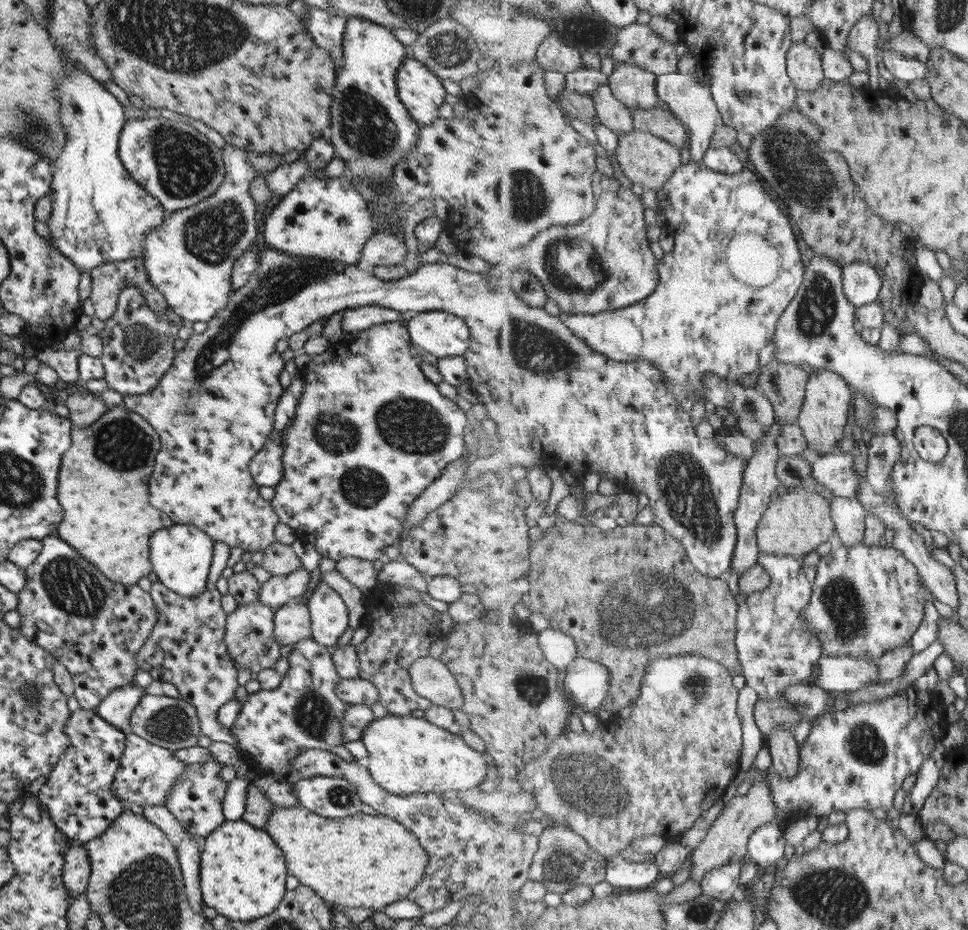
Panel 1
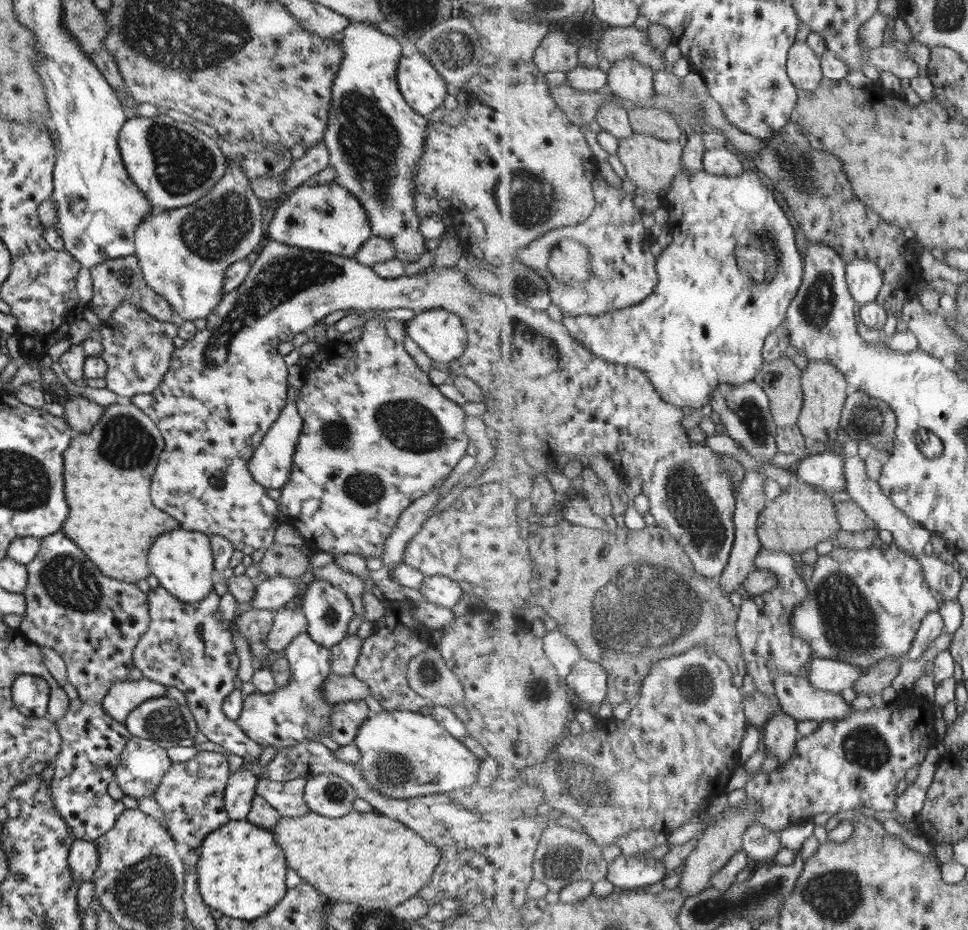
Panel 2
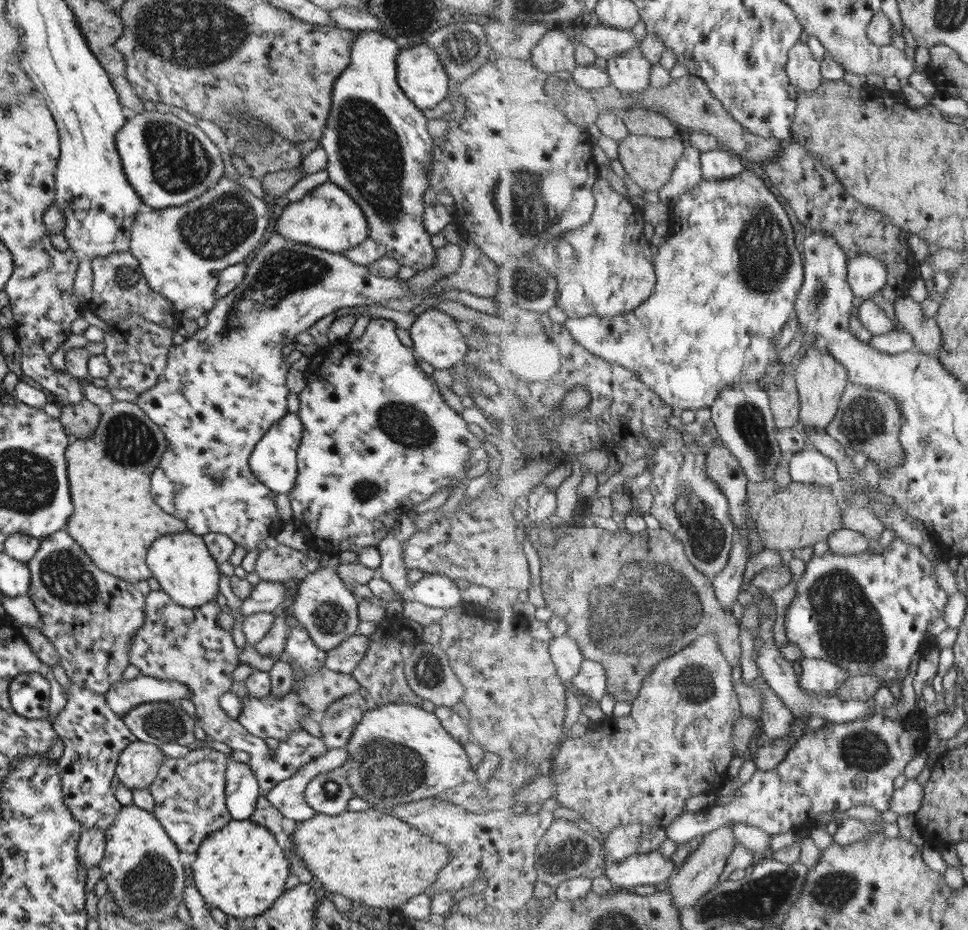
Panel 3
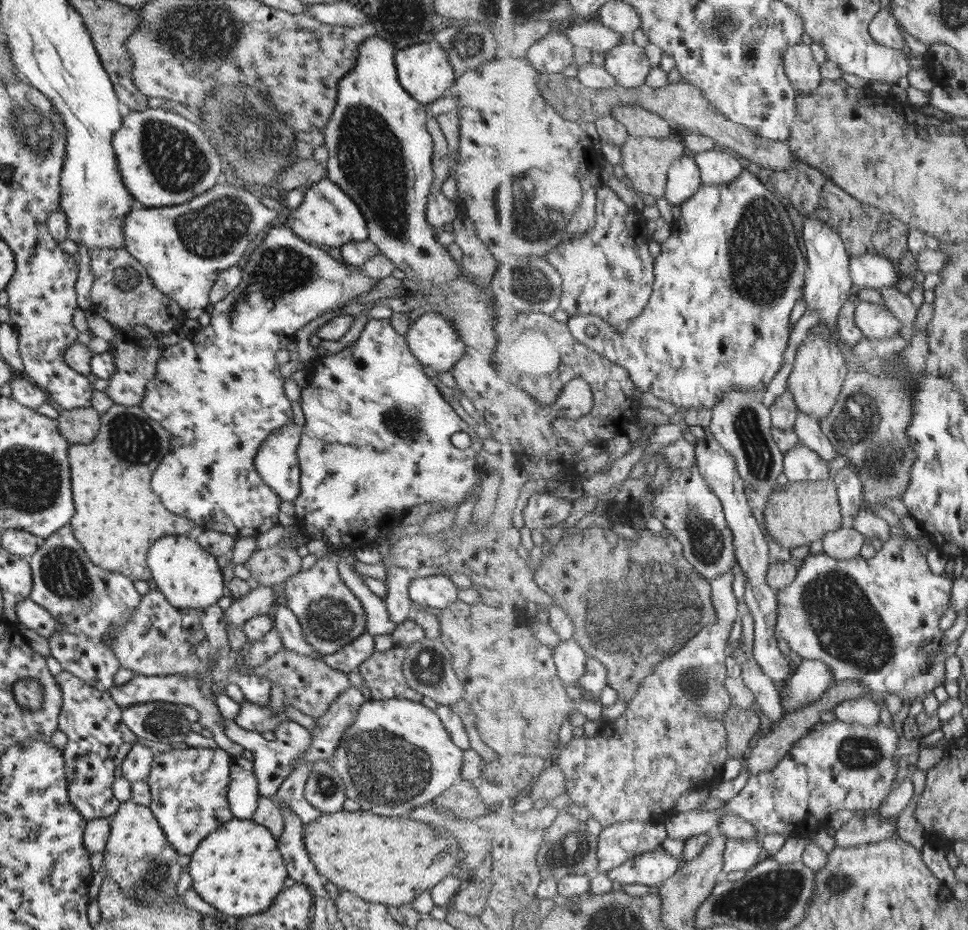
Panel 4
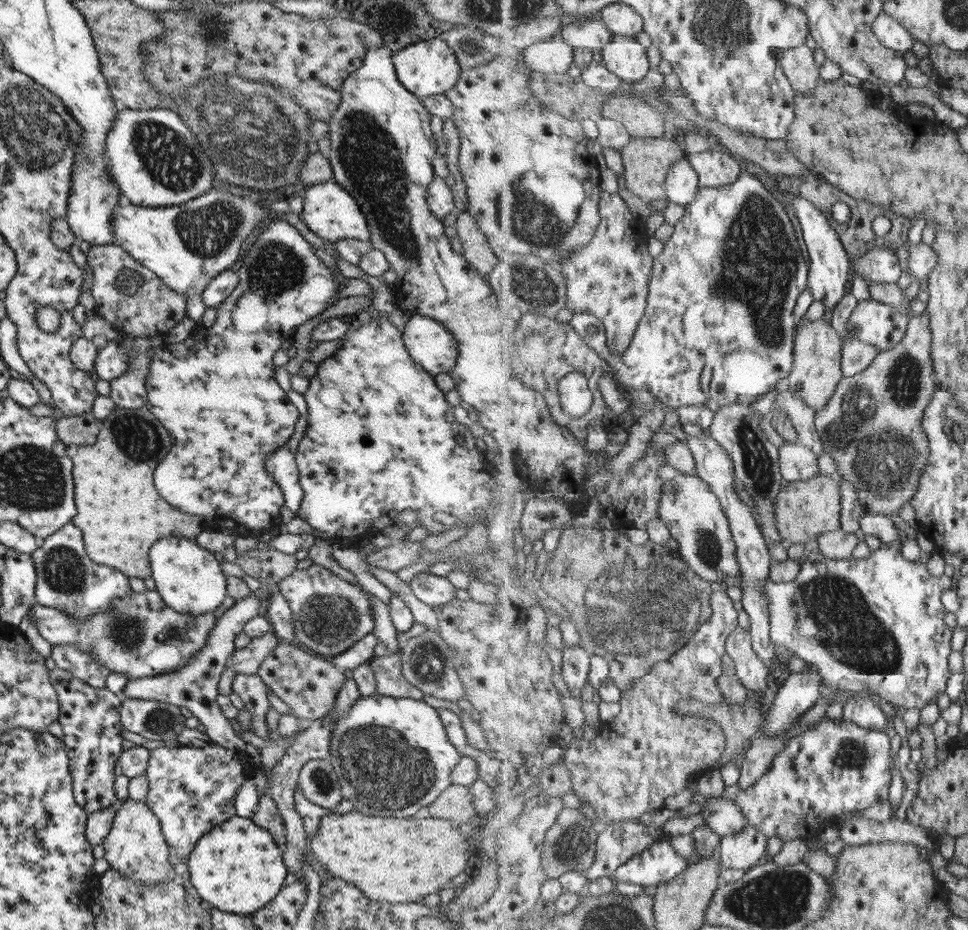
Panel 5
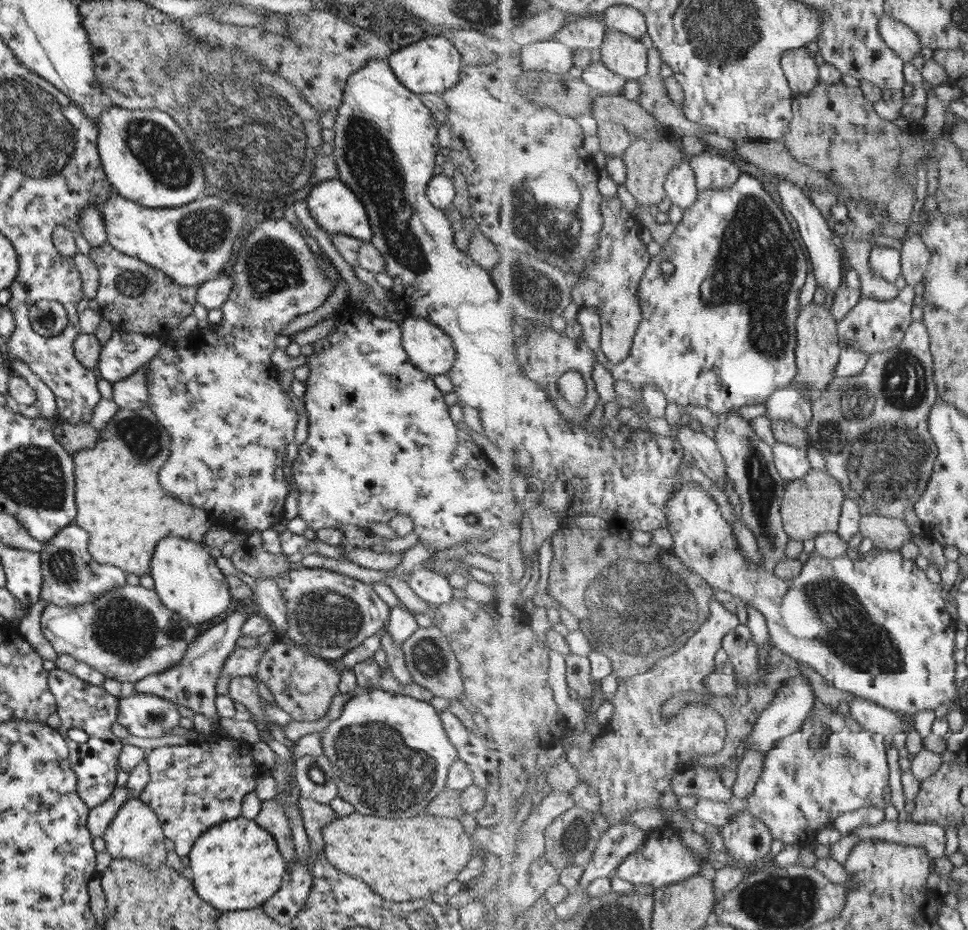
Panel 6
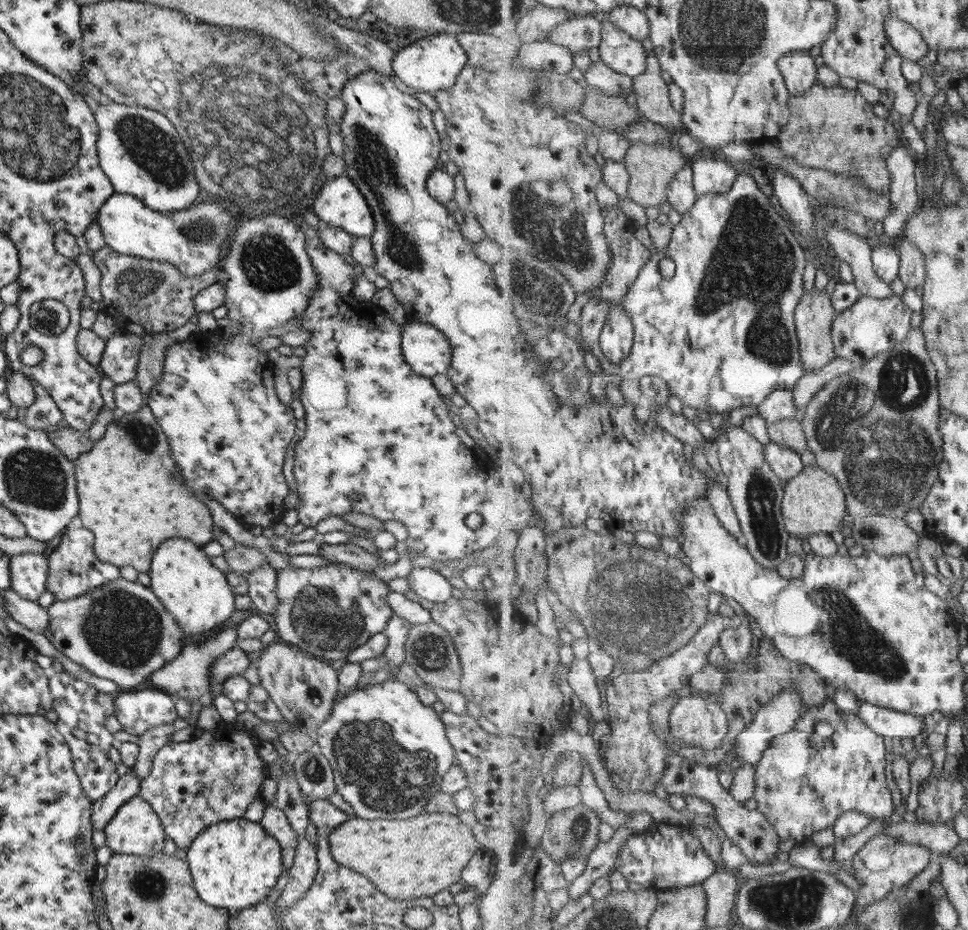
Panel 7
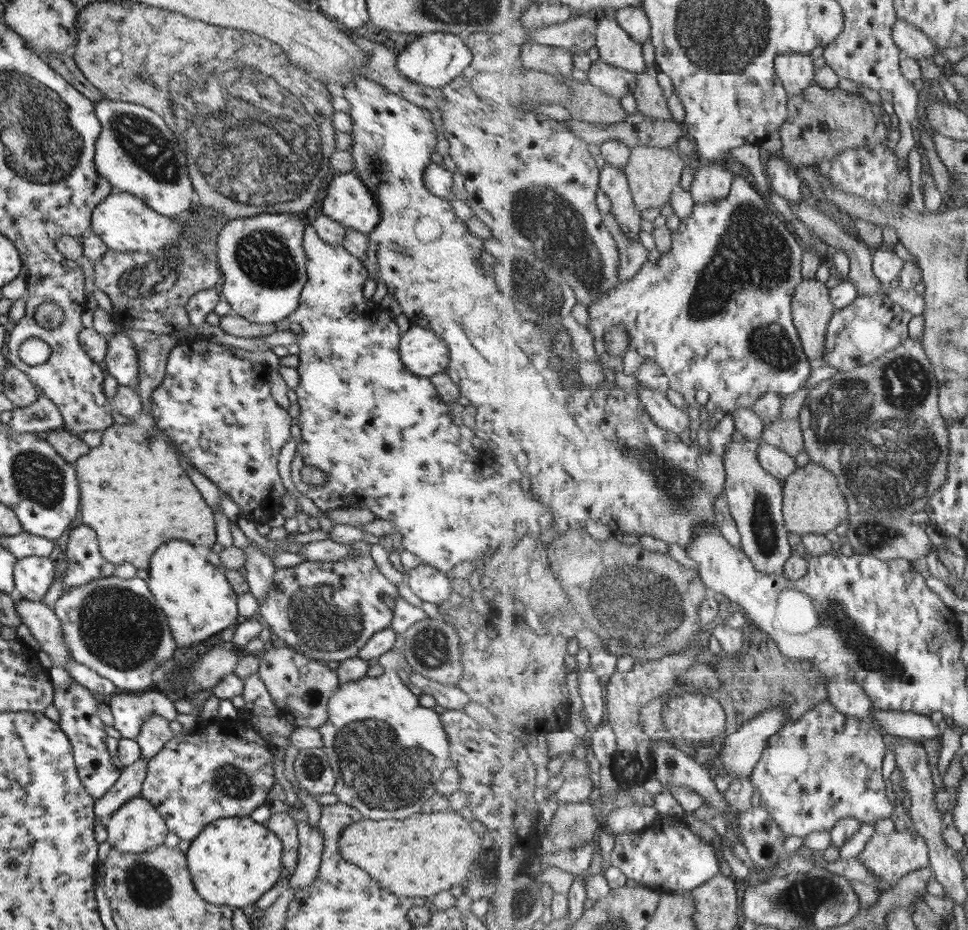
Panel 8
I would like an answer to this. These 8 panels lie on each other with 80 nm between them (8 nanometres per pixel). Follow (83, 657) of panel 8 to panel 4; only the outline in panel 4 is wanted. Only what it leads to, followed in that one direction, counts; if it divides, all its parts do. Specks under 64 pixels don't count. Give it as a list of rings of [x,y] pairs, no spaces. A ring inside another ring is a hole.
[[[148,590],[140,595],[132,617],[122,626],[110,630],[109,650],[119,669],[129,670],[133,675],[201,675],[214,689],[225,679],[233,664],[222,617],[223,611],[216,604],[204,609],[178,609],[171,606],[159,591]],[[29,598],[16,602],[14,613],[17,622],[25,628],[35,630],[43,638],[49,638],[55,631],[60,631],[60,626],[52,615]],[[209,661],[213,665],[211,670],[207,670]]]

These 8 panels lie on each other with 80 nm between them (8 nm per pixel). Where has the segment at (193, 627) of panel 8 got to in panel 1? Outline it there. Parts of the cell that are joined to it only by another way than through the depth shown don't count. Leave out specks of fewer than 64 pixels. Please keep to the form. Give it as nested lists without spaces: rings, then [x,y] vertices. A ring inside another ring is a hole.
[[[173,523],[171,526],[154,530],[149,535],[148,553],[151,571],[155,572],[157,580],[164,584],[169,590],[175,594],[191,598],[199,594],[204,588],[210,562],[212,561],[212,538],[201,532],[197,527],[191,525],[180,525]]]

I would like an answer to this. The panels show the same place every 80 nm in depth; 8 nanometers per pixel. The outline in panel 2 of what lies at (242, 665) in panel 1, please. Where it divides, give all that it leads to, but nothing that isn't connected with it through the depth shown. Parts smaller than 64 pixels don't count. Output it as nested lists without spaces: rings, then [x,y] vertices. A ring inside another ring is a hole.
[[[246,607],[232,620],[239,636],[242,636],[248,644],[249,653],[253,657],[253,666],[258,668],[261,668],[259,663],[270,662],[267,659],[272,652],[267,650],[266,638],[272,625],[273,615],[274,612],[270,610]]]

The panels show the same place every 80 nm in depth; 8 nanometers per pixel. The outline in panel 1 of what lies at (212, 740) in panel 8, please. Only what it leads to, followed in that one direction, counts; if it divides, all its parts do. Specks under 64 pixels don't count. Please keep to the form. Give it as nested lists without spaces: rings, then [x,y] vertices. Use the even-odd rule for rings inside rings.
[[[213,757],[205,762],[186,765],[184,774],[169,789],[163,806],[167,809],[194,837],[206,837],[223,821],[221,802],[224,798],[227,782],[219,779],[217,772],[223,765]]]

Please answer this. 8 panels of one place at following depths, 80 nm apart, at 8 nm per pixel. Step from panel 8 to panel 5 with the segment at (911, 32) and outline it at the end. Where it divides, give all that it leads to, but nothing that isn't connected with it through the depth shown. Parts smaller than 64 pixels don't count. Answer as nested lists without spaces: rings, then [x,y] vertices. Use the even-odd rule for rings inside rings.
[[[881,10],[879,16],[872,24],[873,32],[877,38],[889,48],[900,53],[911,51],[913,48],[914,36],[897,19],[889,16],[887,12]]]

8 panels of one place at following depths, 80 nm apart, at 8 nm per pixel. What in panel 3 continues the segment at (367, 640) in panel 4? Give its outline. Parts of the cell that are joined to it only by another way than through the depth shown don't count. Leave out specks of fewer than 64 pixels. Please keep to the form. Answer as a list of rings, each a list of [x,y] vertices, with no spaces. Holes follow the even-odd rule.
[[[357,633],[347,637],[333,650],[326,652],[324,667],[334,672],[351,675],[359,660],[365,656],[368,642],[367,636]]]

